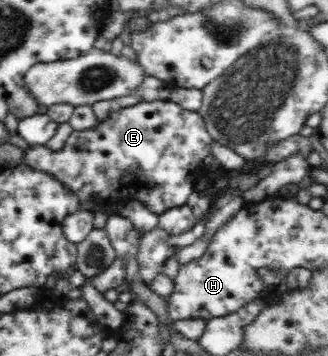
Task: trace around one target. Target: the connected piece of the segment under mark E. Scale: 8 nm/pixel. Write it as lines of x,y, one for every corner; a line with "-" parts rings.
154,100
154,101
141,101
130,107
120,108
119,111
113,111
108,119
104,121
98,120
97,126
91,128
91,130
73,130
70,137
66,140
63,148
58,151
51,151
46,144
29,144
28,148
24,152
23,164
32,166
33,169
41,170
47,174
51,174
54,179
62,182
68,189
71,189
75,193
75,197
79,198
79,204
86,200
107,202
111,198
113,200
121,200
125,196
129,200
138,200
149,209
149,211
155,214
161,214
165,210
175,208
175,206
183,206
187,204
187,198
193,194
193,184
195,184
195,178
197,177
197,170
202,169
203,160
210,154
211,143
214,140
206,129
205,121
202,115
196,111
187,111
174,101
167,100

